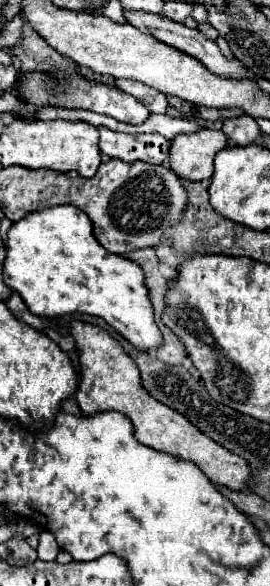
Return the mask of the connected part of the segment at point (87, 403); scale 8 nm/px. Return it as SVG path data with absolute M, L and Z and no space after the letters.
M74 320L72 336L76 340L82 364L80 388L76 392L76 402L84 416L94 416L98 412L122 412L126 414L136 430L138 442L150 446L158 452L170 454L174 458L192 460L216 486L226 486L232 490L248 490L252 482L252 474L248 462L218 442L212 442L206 434L200 434L196 426L192 426L180 412L156 402L142 386L138 366L124 352L116 338L112 338L106 330Z

